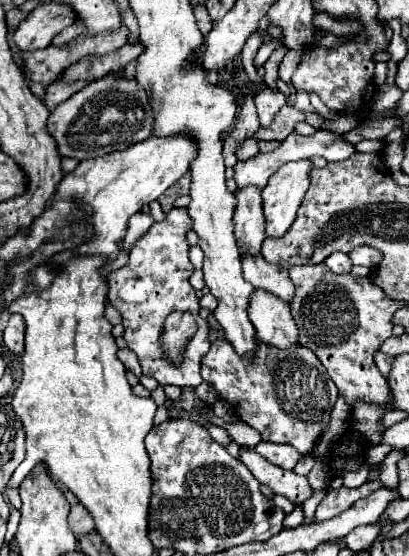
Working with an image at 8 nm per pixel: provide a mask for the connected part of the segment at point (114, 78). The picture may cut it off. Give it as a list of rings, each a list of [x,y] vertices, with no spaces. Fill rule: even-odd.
[[[121,72],[97,78],[75,92],[69,100],[61,102],[47,118],[47,132],[51,132],[61,156],[85,160],[147,140],[153,134],[153,124],[155,118],[147,92],[135,78],[127,78]]]

